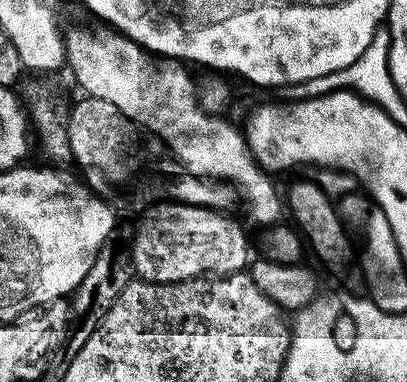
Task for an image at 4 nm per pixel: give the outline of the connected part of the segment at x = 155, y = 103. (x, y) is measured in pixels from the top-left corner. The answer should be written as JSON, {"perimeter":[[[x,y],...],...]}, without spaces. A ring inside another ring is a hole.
{"perimeter":[[[75,29],[65,37],[65,61],[71,64],[71,73],[77,84],[83,88],[82,92],[88,97],[105,99],[105,103],[113,103],[117,111],[127,116],[128,122],[142,127],[148,134],[154,135],[174,156],[178,164],[194,177],[204,179],[218,179],[223,183],[230,183],[237,190],[238,196],[247,200],[251,208],[251,217],[262,227],[276,224],[281,213],[281,193],[275,190],[270,176],[256,163],[251,156],[246,140],[227,121],[218,121],[214,112],[208,111],[195,98],[195,85],[191,77],[182,69],[184,66],[178,60],[167,59],[164,65],[154,65],[152,58],[144,48],[119,33],[86,33],[83,29]]]}

